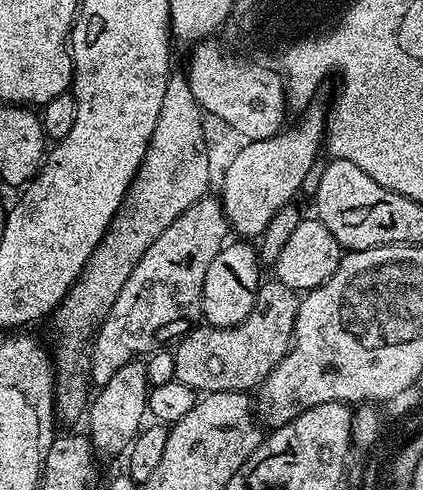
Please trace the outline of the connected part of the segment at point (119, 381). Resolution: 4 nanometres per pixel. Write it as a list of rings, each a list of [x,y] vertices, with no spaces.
[[[135,359],[124,363],[108,383],[104,383],[93,394],[88,405],[88,418],[90,417],[90,430],[88,436],[91,446],[102,453],[125,454],[130,448],[131,441],[138,436],[143,428],[146,412],[146,394],[150,392],[150,381],[146,378],[146,362]]]

